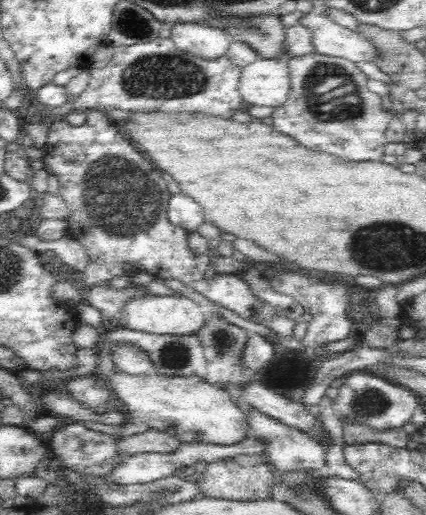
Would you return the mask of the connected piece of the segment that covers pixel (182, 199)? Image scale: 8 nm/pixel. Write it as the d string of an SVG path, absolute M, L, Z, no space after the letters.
M181 192L173 194L169 200L168 220L188 233L198 231L199 225L205 222L202 207L194 199Z

